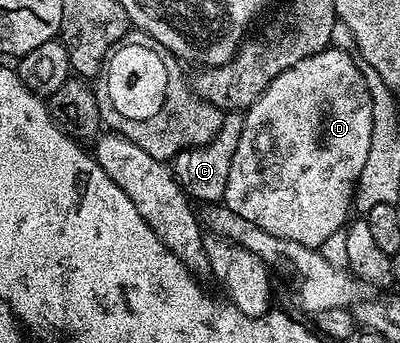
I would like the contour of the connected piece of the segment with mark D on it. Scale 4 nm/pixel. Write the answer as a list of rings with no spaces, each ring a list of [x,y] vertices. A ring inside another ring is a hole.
[[[330,45],[311,57],[303,57],[303,61],[279,73],[279,77],[275,77],[275,81],[267,85],[265,92],[244,112],[243,137],[239,137],[239,149],[235,149],[235,157],[231,157],[231,174],[227,176],[227,193],[223,200],[224,206],[239,213],[239,217],[244,217],[246,221],[259,225],[259,229],[267,229],[267,233],[275,233],[275,237],[287,237],[287,241],[299,241],[299,245],[318,249],[323,245],[323,241],[327,241],[327,237],[331,237],[331,233],[342,230],[346,226],[350,218],[349,207],[351,211],[355,203],[359,173],[363,173],[367,153],[371,150],[371,129],[375,118],[373,95],[369,92],[372,91],[371,85],[358,69],[357,59],[349,54],[348,50]]]

